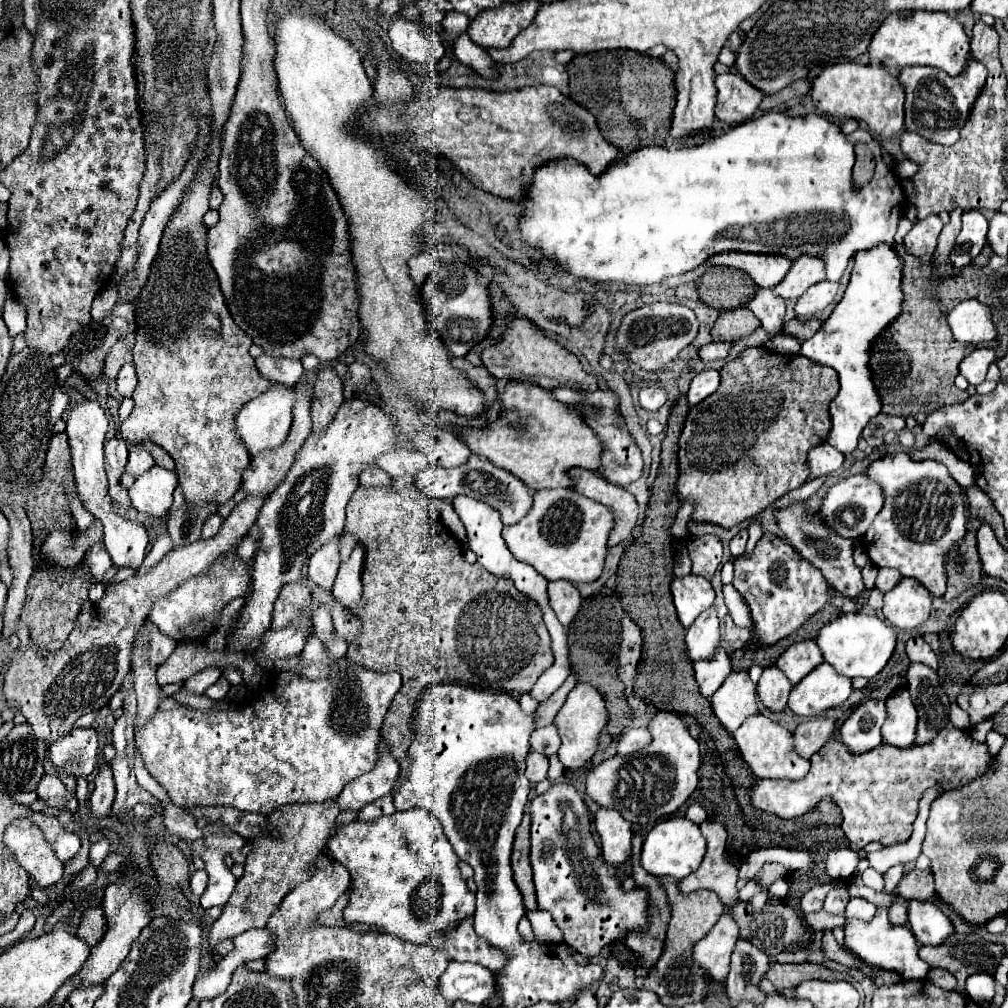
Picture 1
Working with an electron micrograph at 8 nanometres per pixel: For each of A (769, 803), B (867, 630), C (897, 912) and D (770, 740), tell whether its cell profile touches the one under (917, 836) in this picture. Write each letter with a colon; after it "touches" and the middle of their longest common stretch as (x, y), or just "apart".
A: touches (917, 814)
B: apart
C: apart
D: apart

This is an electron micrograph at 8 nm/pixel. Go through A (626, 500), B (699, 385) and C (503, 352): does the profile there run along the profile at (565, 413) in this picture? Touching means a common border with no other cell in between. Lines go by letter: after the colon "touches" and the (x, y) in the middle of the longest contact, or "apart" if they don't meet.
A: touches (582, 468)
B: apart
C: touches (530, 382)

